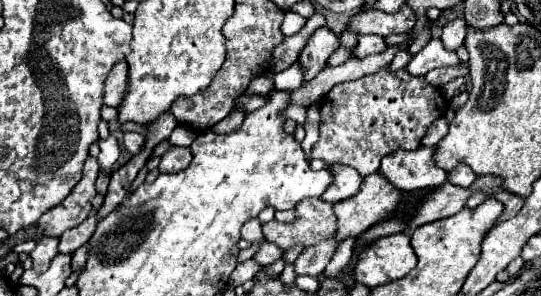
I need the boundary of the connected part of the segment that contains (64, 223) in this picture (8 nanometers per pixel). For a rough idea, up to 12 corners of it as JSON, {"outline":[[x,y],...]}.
{"outline":[[88,156],[82,180],[36,226],[36,240],[60,236],[92,212],[98,160]]}

